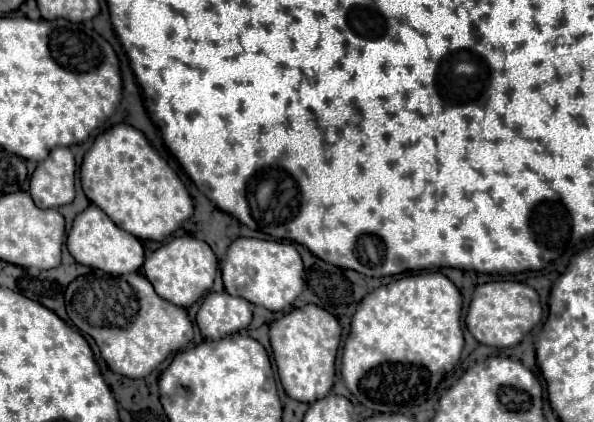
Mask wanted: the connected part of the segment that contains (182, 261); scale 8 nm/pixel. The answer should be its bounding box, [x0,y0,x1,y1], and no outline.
[142,235,218,307]

